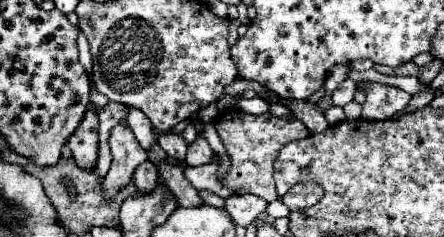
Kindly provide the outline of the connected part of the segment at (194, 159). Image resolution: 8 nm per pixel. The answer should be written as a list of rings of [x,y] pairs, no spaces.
[[[197,134],[195,142],[189,144],[189,152],[187,152],[185,162],[189,166],[203,166],[203,164],[207,164],[211,160],[211,154],[213,154],[213,150],[211,150],[209,142],[205,140],[205,136]]]

